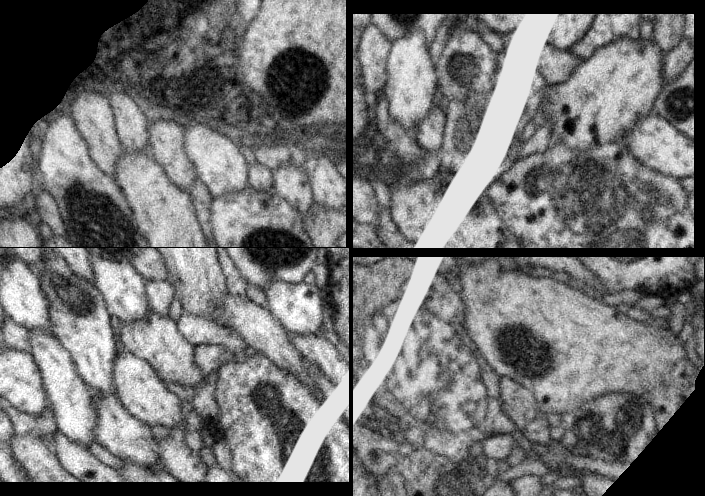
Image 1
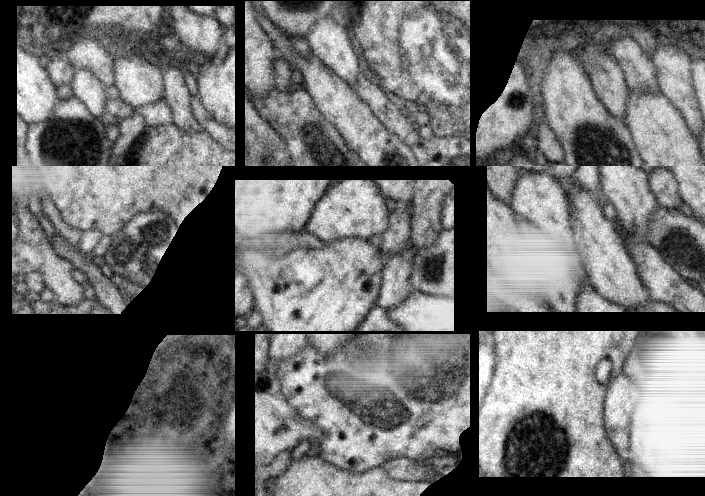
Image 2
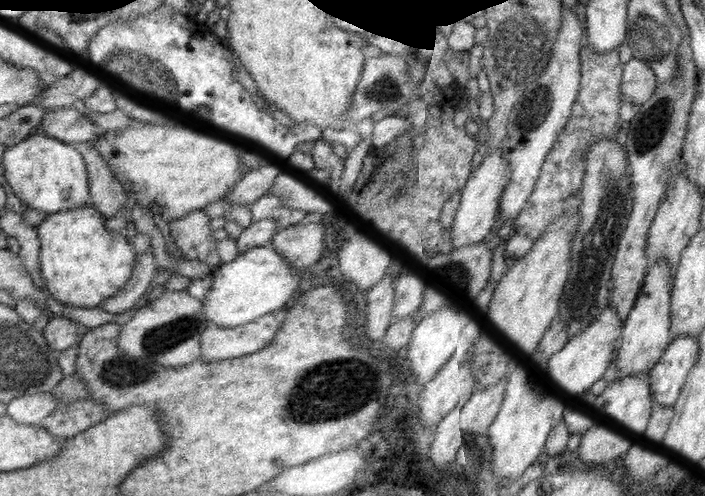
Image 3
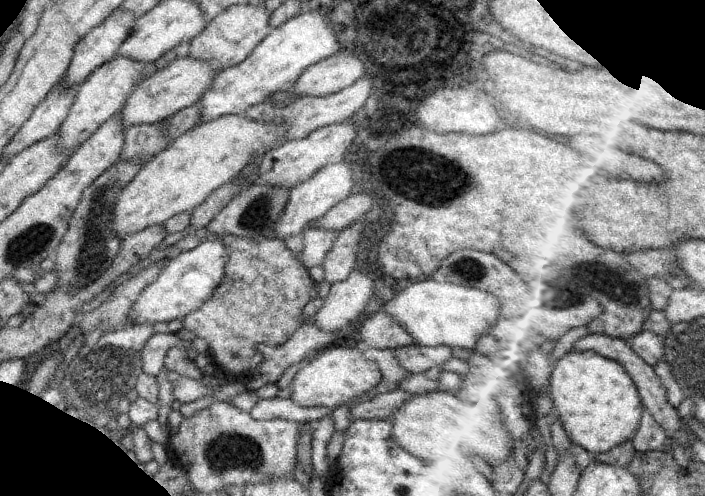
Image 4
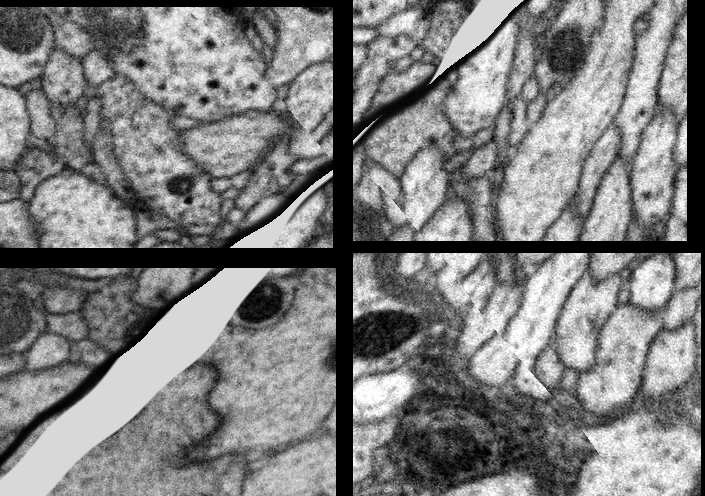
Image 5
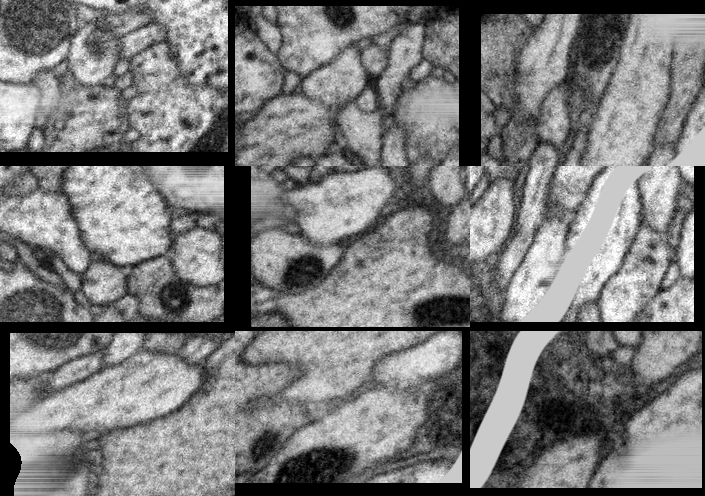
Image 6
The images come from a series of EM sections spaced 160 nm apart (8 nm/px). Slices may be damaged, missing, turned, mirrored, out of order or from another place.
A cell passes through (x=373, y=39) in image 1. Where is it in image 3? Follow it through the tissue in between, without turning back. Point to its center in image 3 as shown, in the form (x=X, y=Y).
(x=219, y=345)

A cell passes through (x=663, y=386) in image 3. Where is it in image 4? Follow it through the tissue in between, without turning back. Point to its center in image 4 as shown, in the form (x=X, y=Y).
(x=100, y=44)

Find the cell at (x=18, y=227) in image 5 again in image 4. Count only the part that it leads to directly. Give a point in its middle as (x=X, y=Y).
(x=648, y=433)

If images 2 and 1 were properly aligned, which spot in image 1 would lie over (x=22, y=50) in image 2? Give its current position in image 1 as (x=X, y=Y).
(x=229, y=164)

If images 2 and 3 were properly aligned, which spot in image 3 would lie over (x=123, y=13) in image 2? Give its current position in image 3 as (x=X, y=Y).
(x=302, y=335)

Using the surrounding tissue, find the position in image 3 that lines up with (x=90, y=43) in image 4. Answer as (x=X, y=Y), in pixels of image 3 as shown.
(x=695, y=335)

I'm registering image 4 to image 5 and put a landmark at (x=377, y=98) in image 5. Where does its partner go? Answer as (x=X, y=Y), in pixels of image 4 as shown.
(x=262, y=337)

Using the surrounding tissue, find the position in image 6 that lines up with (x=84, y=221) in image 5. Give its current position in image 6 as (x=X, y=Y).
(x=101, y=217)

